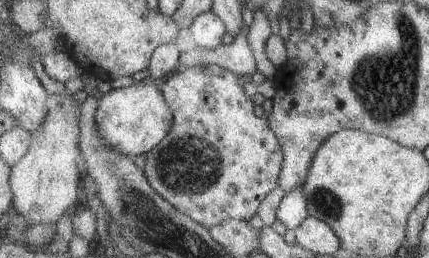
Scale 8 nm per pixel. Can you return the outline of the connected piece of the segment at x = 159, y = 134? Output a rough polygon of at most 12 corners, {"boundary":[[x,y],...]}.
{"boundary":[[150,80],[108,89],[96,124],[124,157],[170,134],[174,114]]}

